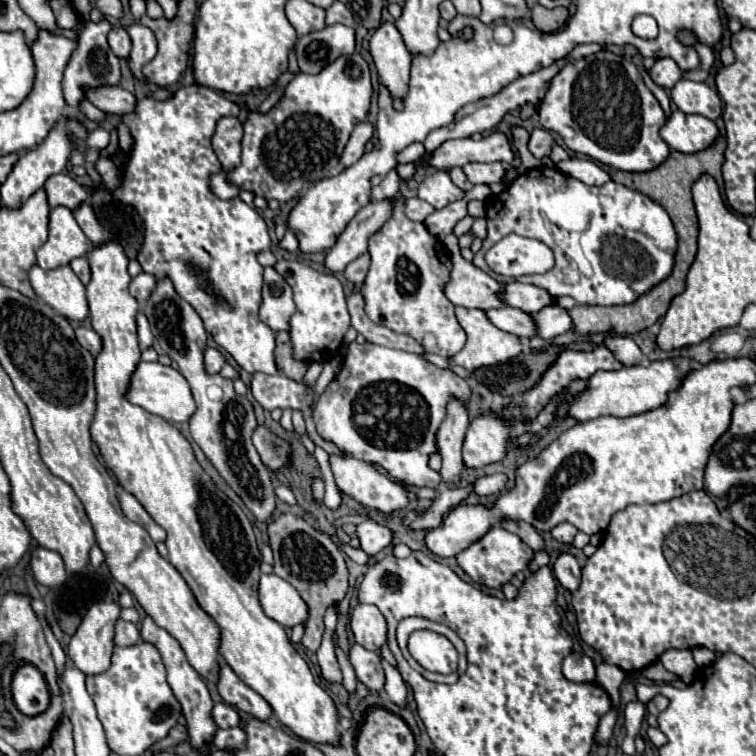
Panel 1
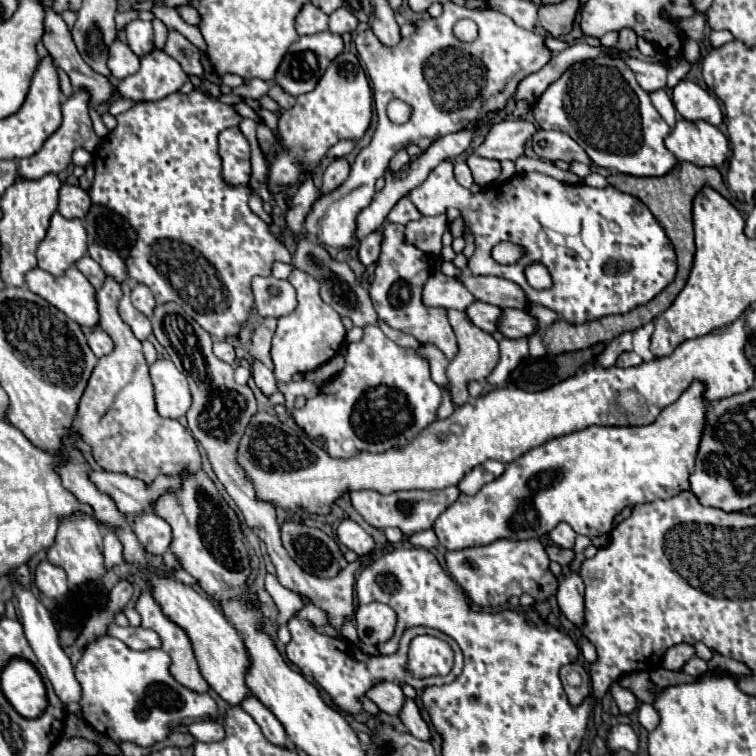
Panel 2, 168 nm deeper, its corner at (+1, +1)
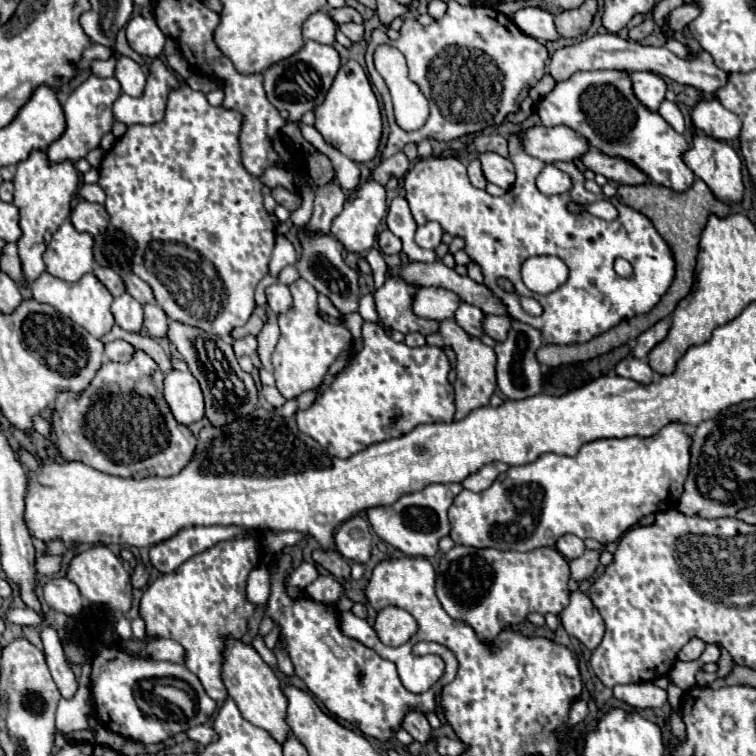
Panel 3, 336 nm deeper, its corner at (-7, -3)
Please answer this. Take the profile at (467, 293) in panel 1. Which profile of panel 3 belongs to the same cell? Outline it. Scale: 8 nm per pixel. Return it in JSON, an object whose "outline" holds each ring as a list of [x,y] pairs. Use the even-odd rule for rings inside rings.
{"outline":[[[418,288],[412,302],[412,312],[416,312],[416,316],[420,318],[440,322],[452,318],[458,304],[460,298],[454,292],[448,292],[444,288]]]}

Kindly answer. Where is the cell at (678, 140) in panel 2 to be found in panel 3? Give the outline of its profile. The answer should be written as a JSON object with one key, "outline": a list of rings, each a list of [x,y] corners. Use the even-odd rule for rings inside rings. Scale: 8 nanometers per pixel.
{"outline":[[[694,136],[692,148],[684,154],[684,162],[700,180],[704,180],[708,184],[708,188],[720,202],[726,202],[726,204],[742,202],[742,198],[744,198],[742,160],[732,146],[728,146],[726,142],[714,140],[710,136]]]}

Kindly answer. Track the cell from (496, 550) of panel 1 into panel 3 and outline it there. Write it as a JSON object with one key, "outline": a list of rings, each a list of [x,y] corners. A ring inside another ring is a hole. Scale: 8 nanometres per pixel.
{"outline":[[[454,546],[448,550],[438,564],[436,570],[436,596],[442,608],[448,612],[450,618],[466,622],[474,628],[478,640],[492,648],[498,634],[508,628],[528,620],[530,612],[536,614],[560,614],[568,606],[568,578],[570,568],[564,556],[556,548],[536,548],[532,552],[500,552],[496,548],[470,548],[470,546]]]}

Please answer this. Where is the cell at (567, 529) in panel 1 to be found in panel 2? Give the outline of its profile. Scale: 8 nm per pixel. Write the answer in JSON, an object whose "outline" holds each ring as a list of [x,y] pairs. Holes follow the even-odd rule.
{"outline":[[[560,522],[552,532],[550,532],[550,540],[560,546],[560,548],[574,548],[574,538],[576,538],[576,532],[566,524],[566,522]]]}

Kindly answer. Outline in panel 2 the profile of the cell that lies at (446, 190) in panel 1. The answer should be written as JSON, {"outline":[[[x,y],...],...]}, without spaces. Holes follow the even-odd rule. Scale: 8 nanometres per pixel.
{"outline":[[[444,160],[428,174],[426,182],[416,186],[408,196],[424,216],[444,214],[450,206],[462,212],[464,226],[474,234],[476,242],[476,250],[468,260],[472,276],[512,280],[526,292],[528,302],[548,306],[572,324],[582,324],[608,314],[626,314],[636,306],[648,304],[676,276],[676,252],[660,222],[644,202],[614,186],[592,188],[586,184],[562,184],[546,174],[528,172],[514,174],[500,186],[472,194],[456,182],[452,162]],[[538,216],[568,220],[566,226],[570,228],[582,226],[580,236],[592,254],[590,260],[582,260],[576,252],[552,244]],[[504,240],[526,248],[526,254],[512,266],[500,266],[490,256],[492,246]],[[532,264],[544,264],[548,268],[552,276],[550,288],[534,290],[528,286],[524,270]]]}

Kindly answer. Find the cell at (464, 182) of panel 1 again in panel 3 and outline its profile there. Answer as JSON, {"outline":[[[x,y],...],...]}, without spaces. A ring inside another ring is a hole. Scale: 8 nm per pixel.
{"outline":[[[474,158],[470,164],[468,164],[468,176],[470,176],[470,182],[476,186],[476,188],[486,188],[486,178],[482,174],[482,168],[480,168],[480,160]]]}

